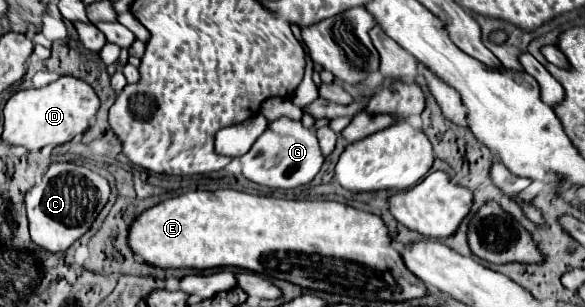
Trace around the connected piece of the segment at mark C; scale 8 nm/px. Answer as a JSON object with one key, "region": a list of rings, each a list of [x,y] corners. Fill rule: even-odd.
{"region":[[[52,163],[42,183],[32,187],[26,197],[26,213],[30,223],[30,237],[46,251],[66,251],[78,237],[82,237],[108,201],[110,185],[96,171],[74,163]]]}

